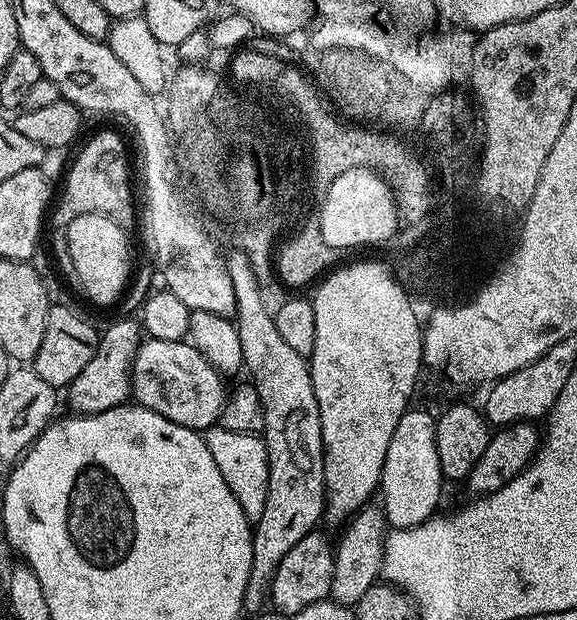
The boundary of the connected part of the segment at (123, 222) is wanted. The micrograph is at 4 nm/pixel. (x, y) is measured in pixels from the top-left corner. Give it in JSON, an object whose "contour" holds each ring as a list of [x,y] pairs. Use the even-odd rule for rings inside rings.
{"contour":[[[98,132],[78,152],[62,197],[57,197],[58,216],[69,222],[80,214],[104,214],[116,222],[116,226],[130,230],[134,224],[134,196],[130,193],[130,156],[126,144],[114,132]]]}

